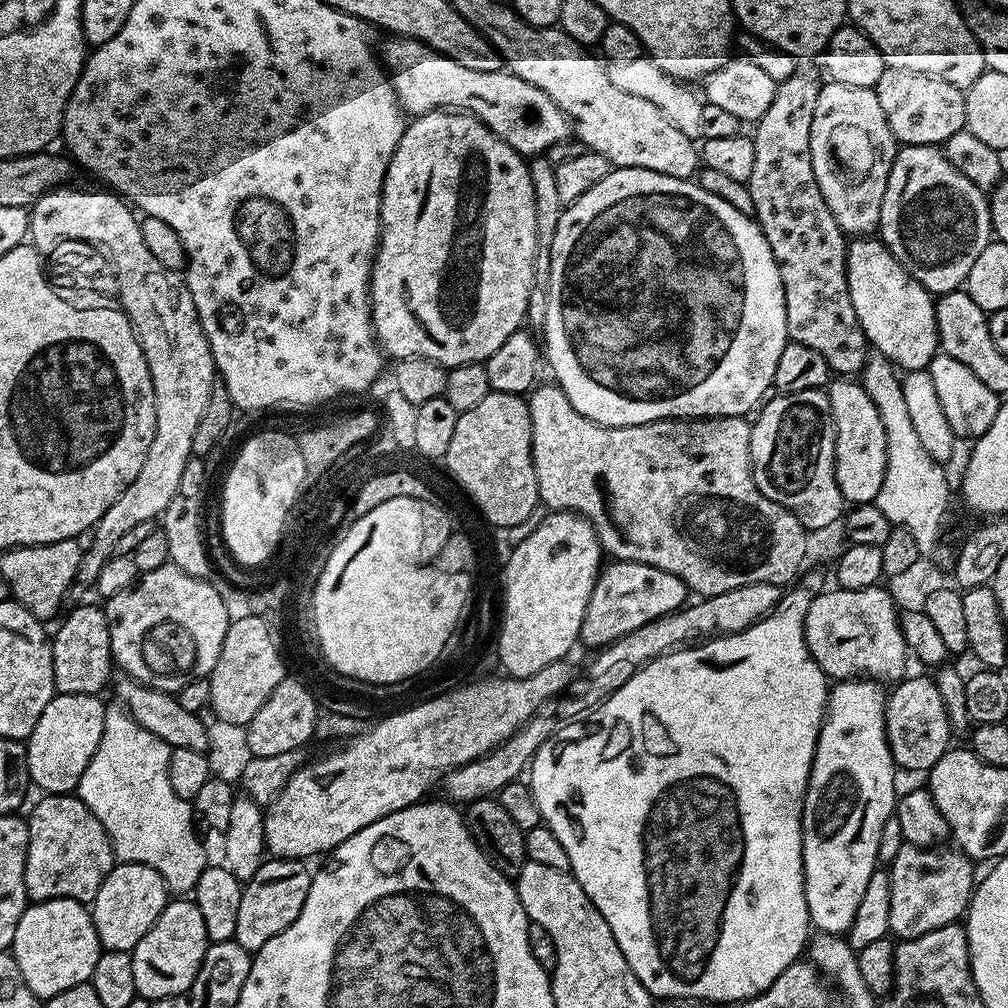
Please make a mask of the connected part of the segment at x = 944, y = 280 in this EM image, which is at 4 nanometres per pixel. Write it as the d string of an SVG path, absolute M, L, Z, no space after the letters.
M909 144L901 147L896 154L896 161L892 163L892 169L886 182L886 194L882 198L882 214L880 215L880 226L878 229L879 239L883 240L884 245L891 250L894 258L903 268L914 277L923 288L927 288L933 294L943 294L945 292L955 292L967 281L970 274L970 266L974 266L974 261L978 259L978 254L986 250L986 246L993 239L992 223L990 222L990 210L988 209L988 196L985 189L974 186L970 178L966 178L944 157L943 151L939 147L931 144Z

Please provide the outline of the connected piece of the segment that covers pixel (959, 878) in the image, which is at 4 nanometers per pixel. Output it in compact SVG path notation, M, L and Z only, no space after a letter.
M903 844L898 850L895 860L890 865L890 918L888 931L892 936L900 936L901 941L913 940L922 934L930 934L930 930L938 930L947 924L957 923L967 913L969 903L974 891L972 880L973 861L969 860L963 852L940 852L939 847L919 848L917 844Z

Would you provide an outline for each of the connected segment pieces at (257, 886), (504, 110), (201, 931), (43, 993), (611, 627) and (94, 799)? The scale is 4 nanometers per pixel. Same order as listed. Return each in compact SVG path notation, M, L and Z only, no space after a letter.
M268 858L261 864L259 870L251 876L242 887L242 902L238 905L238 922L234 925L234 939L242 950L254 954L274 938L274 934L282 934L298 914L302 914L302 906L306 906L306 898L310 894L310 886L314 875L313 869L308 869L300 858Z
M392 36L382 48L382 63L392 81L400 107L409 117L428 112L459 110L481 120L502 142L525 158L544 154L555 144L565 143L573 135L574 125L567 114L538 86L522 82L507 70L487 72L470 70L454 58L446 58L417 40Z
M169 899L162 914L158 914L158 922L150 926L142 942L138 942L138 946L131 951L136 995L151 1002L191 992L209 943L206 922L202 922L202 910L198 910L191 899Z
M58 898L29 903L22 918L18 918L18 930L14 930L10 951L18 962L18 970L22 970L22 978L26 978L26 986L30 986L35 996L47 998L62 994L62 990L70 990L70 986L89 983L94 974L94 966L98 966L102 949L94 930L91 911L76 900Z
M616 560L596 578L582 618L579 643L591 650L613 644L618 638L630 634L630 630L638 630L638 626L646 626L646 622L654 622L685 607L689 599L687 596L690 596L690 589L684 585L682 578L633 560Z
M120 706L115 707L109 707L104 713L102 738L98 742L98 750L94 750L94 758L90 758L80 779L79 798L94 814L94 818L102 822L106 834L112 840L112 851L117 861L145 864L158 870L169 893L195 893L196 883L198 878L202 878L206 860L204 848L200 845L201 837L192 819L193 807L189 801L178 798L178 794L174 794L174 789L170 786L168 763L172 749L166 742L162 742L162 738L143 728L131 712Z

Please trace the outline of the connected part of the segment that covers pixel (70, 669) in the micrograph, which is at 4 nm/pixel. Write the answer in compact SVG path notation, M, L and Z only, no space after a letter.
M80 604L68 617L66 616L59 621L61 624L56 636L54 632L51 637L56 691L60 694L86 694L87 696L103 693L103 688L107 684L109 687L114 676L108 613L101 605L99 608L96 604Z

